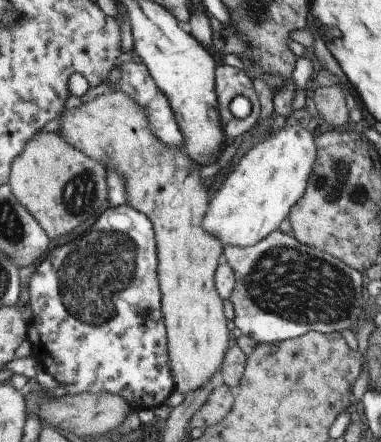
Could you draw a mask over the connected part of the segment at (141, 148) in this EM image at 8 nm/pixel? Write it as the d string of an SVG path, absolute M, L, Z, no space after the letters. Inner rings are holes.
M109 91L90 102L83 101L83 104L71 110L65 108L63 114L52 123L51 129L55 130L67 144L75 146L86 156L101 162L105 169L113 168L123 176L127 202L132 208L147 216L155 234L161 312L165 320L169 368L171 368L171 378L175 382L174 391L187 396L189 392L209 384L209 380L214 377L217 370L222 368L229 346L230 331L227 328L222 299L217 294L214 284L214 275L223 251L221 242L201 226L203 214L207 212L209 206L210 196L207 193L209 188L205 187L199 176L200 169L179 148L165 146L155 136L145 108L141 108L125 92Z

